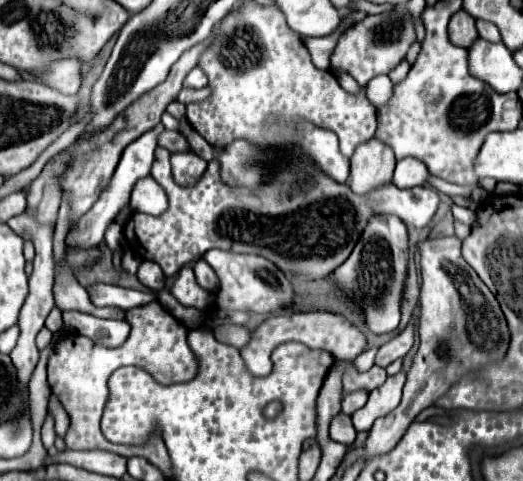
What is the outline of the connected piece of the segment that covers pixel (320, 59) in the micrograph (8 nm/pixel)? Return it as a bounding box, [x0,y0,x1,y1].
[305,16,347,68]

